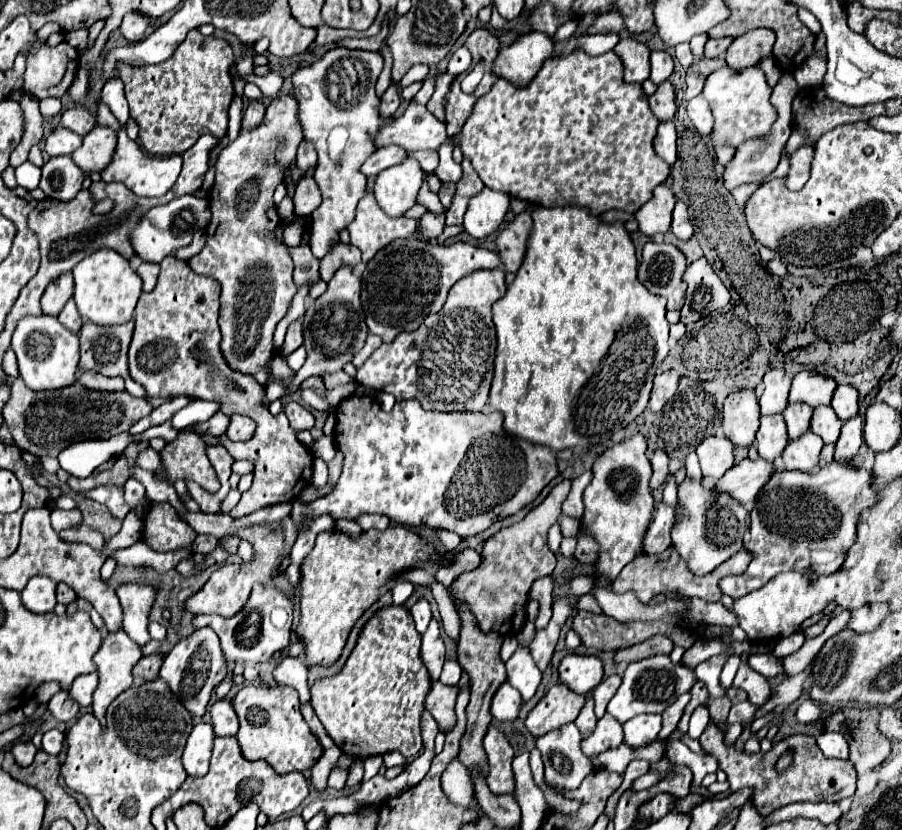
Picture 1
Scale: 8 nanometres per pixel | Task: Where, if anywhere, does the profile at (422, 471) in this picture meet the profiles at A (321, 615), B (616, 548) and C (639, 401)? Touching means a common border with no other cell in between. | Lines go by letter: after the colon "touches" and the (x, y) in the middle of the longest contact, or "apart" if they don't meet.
A: touches (404, 525)
B: apart
C: touches (530, 441)

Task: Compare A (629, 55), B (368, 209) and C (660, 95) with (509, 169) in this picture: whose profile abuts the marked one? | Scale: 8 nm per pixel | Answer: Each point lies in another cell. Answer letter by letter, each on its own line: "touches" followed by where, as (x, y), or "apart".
A: touches (621, 70)
B: apart
C: touches (651, 110)

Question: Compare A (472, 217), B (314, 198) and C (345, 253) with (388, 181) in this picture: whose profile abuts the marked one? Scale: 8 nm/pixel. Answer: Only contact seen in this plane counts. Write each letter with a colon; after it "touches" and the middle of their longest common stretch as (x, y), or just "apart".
A: apart
B: apart
C: apart

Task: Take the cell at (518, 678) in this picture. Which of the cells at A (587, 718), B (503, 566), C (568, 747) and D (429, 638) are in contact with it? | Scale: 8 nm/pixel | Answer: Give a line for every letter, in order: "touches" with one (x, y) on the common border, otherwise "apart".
A: apart
B: touches (521, 628)
C: apart
D: apart

